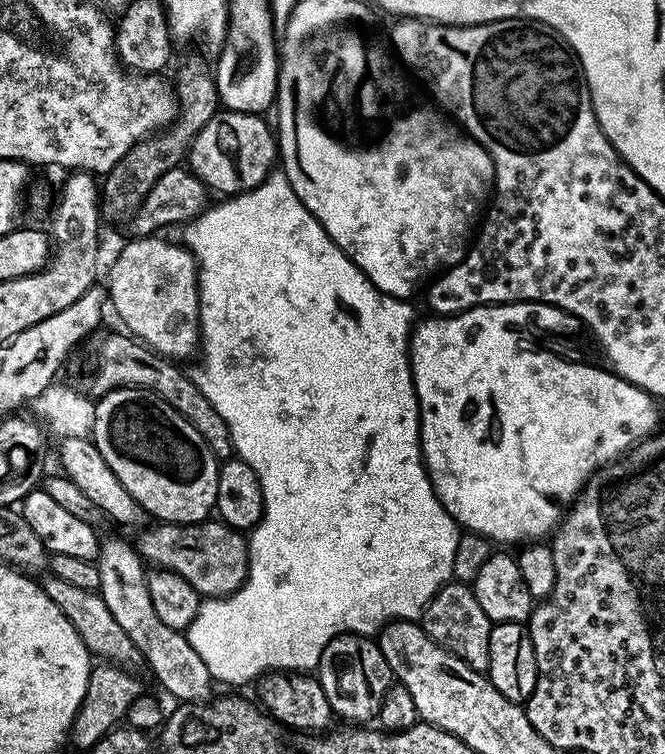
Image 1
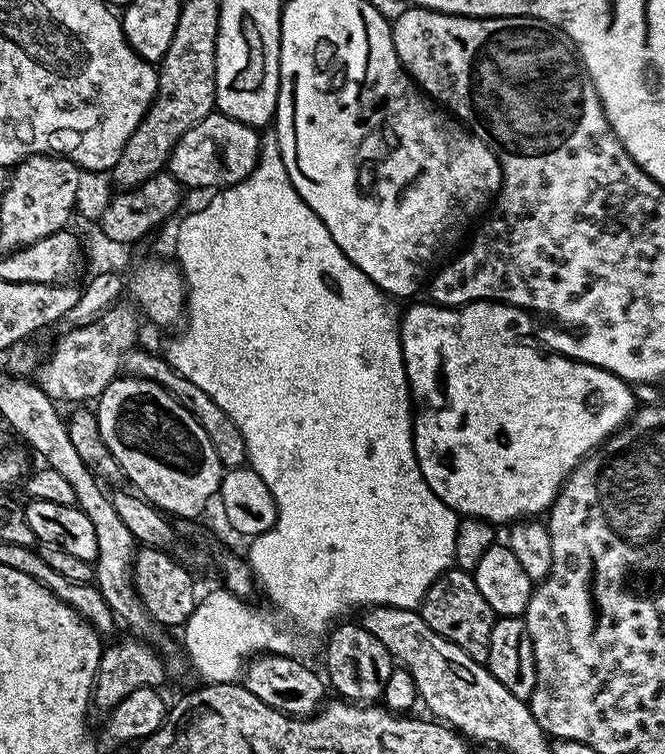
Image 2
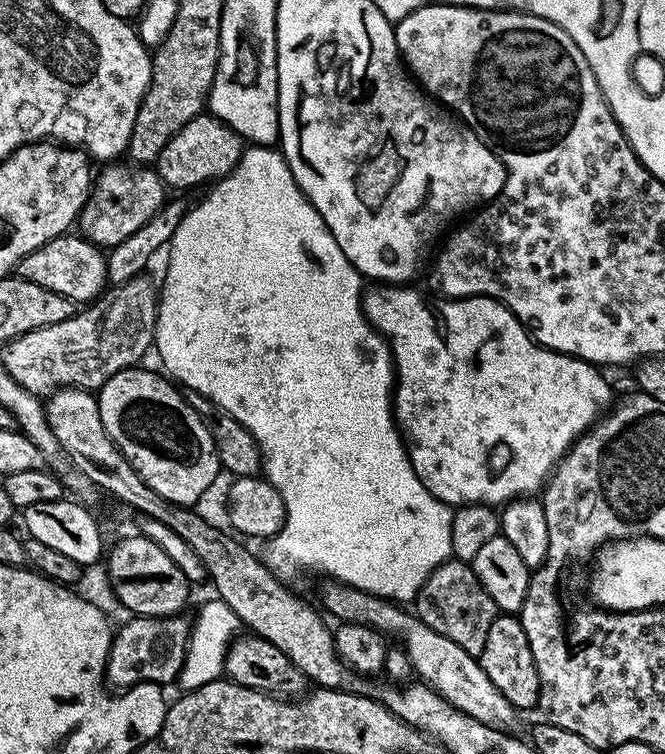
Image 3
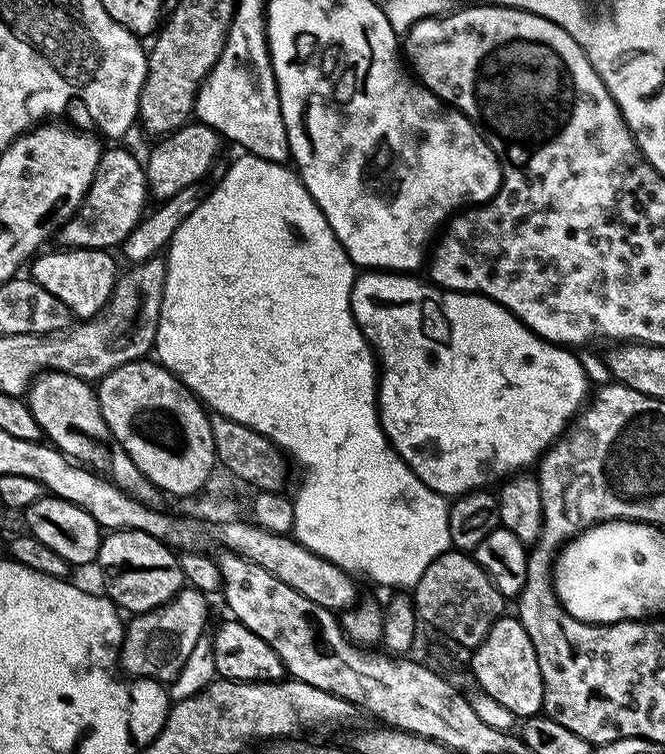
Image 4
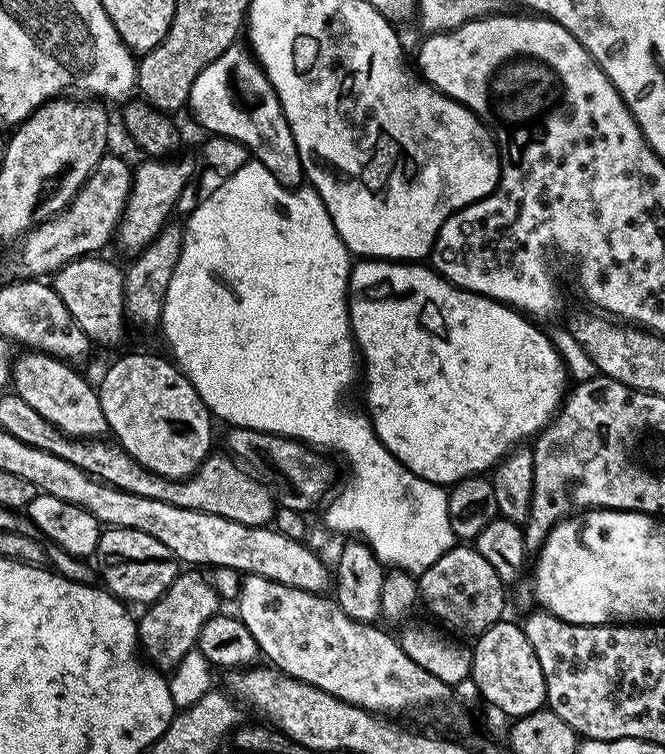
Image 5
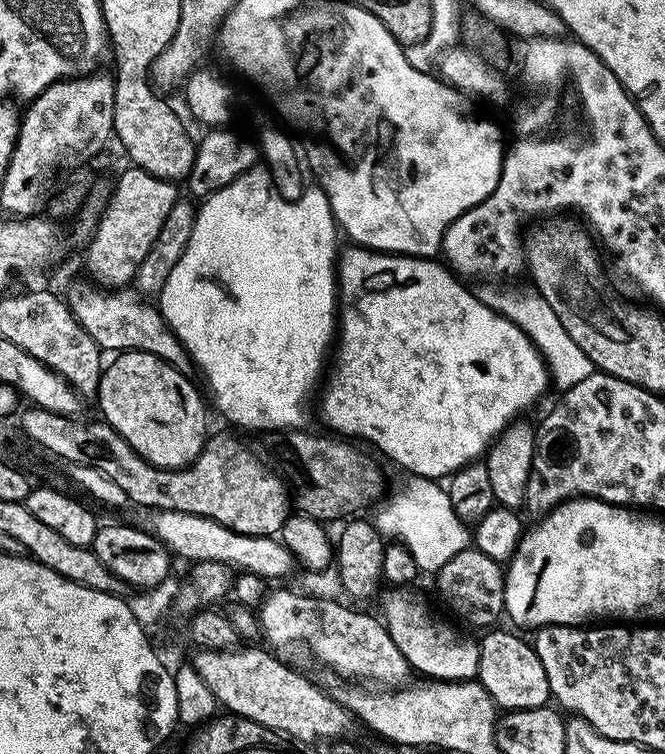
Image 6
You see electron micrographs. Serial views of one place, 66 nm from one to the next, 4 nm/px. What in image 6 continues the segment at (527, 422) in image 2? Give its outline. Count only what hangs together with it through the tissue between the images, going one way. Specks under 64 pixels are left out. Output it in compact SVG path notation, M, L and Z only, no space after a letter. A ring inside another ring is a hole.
M348 246L345 252L343 249L339 253L336 278L342 303L338 308L338 343L334 348L336 365L333 368L331 365L326 379L319 389L318 400L320 396L320 416L324 419L325 426L328 427L325 429L344 438L365 440L365 442L360 441L365 445L373 444L382 455L389 456L398 467L405 468L412 476L422 476L426 480L439 481L441 478L451 476L459 468L479 461L487 453L489 444L513 420L524 414L527 408L532 408L539 402L540 395L550 388L550 377L548 365L545 364L544 357L541 356L539 350L532 345L531 338L514 322L510 322L505 316L483 304L479 295L475 291L471 292L467 288L469 285L457 279L443 263L435 264L436 262L432 258L398 256L390 252L374 252L371 248L359 246Z

